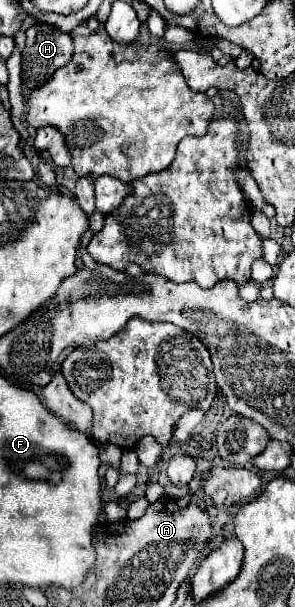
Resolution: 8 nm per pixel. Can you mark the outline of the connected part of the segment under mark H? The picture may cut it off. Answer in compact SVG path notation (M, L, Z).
M39 24L27 30L23 50L23 84L37 88L53 76L55 70L67 66L73 58L73 40L51 24Z

